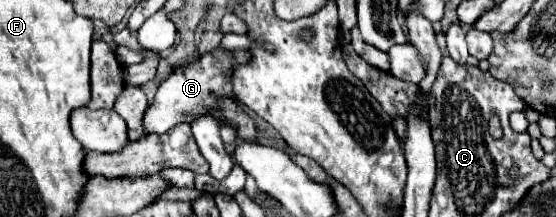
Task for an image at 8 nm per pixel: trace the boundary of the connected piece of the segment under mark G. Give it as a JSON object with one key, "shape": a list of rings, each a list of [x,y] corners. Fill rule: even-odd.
{"shape":[[[215,49],[211,53],[201,55],[197,61],[177,69],[169,79],[165,79],[157,93],[153,103],[147,107],[145,115],[143,115],[143,127],[147,133],[165,133],[169,131],[173,125],[185,121],[189,123],[189,117],[193,117],[193,113],[209,113],[211,107],[215,107],[217,97],[231,97],[231,69],[235,63],[245,63],[249,61],[249,51],[241,49],[241,51],[225,51],[225,49]]]}

